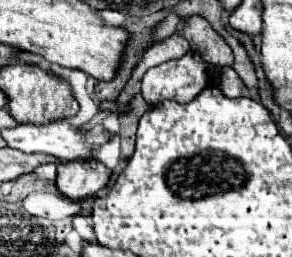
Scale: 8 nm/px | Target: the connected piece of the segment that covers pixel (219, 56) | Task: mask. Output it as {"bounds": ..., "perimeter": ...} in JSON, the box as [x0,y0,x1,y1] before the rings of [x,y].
{"bounds":[183,16,233,66],"perimeter":[[[191,16],[183,22],[183,38],[191,44],[191,50],[199,52],[205,62],[213,66],[231,66],[233,52],[227,42],[211,28],[211,24],[201,16]]]}

